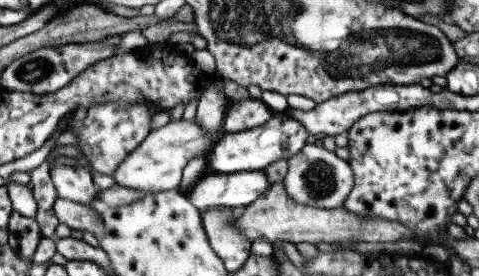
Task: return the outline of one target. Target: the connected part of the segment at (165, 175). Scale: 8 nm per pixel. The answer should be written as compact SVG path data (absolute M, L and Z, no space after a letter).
M193 119L169 121L148 133L142 143L118 163L112 178L115 184L122 187L136 188L148 193L176 189L180 184L184 165L192 157L208 158L214 143L225 133L222 125L206 136L206 132Z

